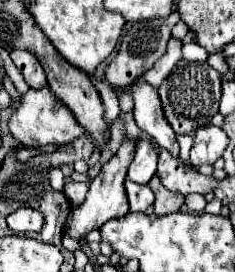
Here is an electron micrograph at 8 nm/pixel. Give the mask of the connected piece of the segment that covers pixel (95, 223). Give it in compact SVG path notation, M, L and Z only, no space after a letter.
M124 141L122 147L118 149L118 153L102 167L100 175L90 183L90 191L86 195L86 201L78 207L74 207L68 215L68 221L66 221L66 233L76 239L76 241L82 241L86 239L86 235L96 229L96 227L102 227L108 219L114 219L114 217L122 217L128 213L128 199L126 199L126 191L124 191L124 179L126 179L126 171L128 171L128 165L132 161L132 155L134 155L134 141Z

